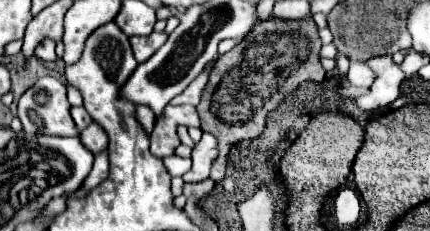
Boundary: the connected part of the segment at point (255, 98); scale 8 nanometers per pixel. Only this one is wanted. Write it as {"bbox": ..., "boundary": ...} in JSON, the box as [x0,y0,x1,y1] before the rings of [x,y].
{"bbox":[198,16,324,182],"boundary":[[[310,16],[302,20],[270,18],[260,22],[238,46],[218,56],[202,92],[202,102],[198,104],[202,130],[218,138],[220,154],[210,174],[214,182],[220,182],[226,174],[226,156],[230,148],[242,140],[258,138],[264,130],[268,112],[276,110],[276,106],[306,80],[324,80],[324,68],[320,64],[320,36]]]}

